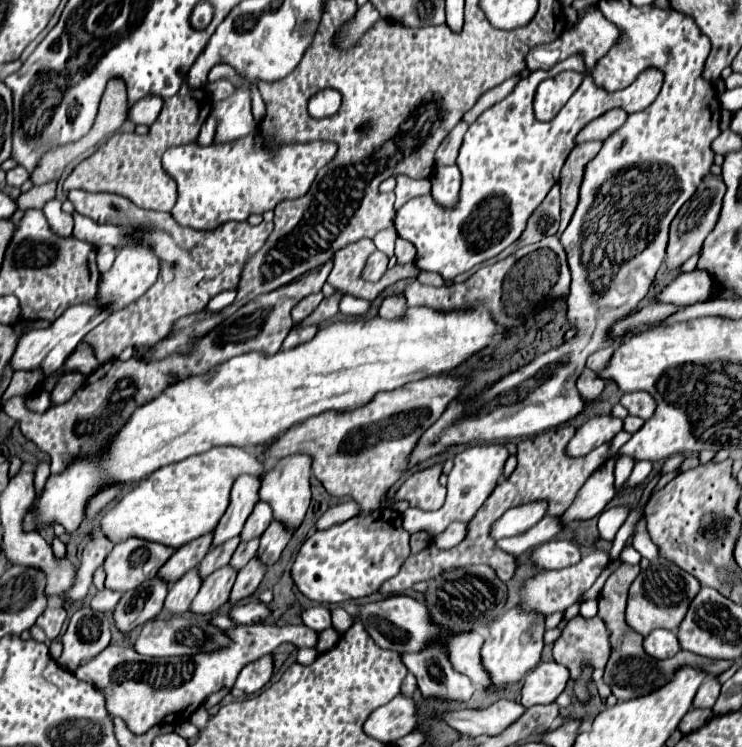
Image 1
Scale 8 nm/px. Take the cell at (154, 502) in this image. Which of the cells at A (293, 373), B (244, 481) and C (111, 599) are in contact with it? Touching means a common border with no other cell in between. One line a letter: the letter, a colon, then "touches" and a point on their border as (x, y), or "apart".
A: touches (188, 457)
B: touches (230, 496)
C: apart

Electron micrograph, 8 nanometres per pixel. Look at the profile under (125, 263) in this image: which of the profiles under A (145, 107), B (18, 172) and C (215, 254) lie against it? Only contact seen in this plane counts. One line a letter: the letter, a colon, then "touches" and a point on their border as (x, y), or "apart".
A: apart
B: apart
C: touches (152, 285)

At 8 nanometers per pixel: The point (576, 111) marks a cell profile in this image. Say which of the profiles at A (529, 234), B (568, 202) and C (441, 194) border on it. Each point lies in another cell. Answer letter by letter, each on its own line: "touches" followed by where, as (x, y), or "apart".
A: touches (529, 216)
B: touches (564, 163)
C: touches (459, 194)

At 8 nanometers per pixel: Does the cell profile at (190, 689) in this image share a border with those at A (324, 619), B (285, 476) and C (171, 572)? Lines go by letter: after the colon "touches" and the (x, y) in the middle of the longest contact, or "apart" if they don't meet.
A: touches (311, 628)
B: apart
C: apart

